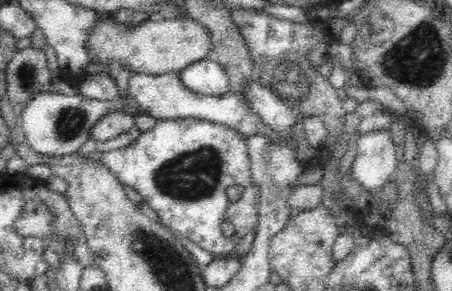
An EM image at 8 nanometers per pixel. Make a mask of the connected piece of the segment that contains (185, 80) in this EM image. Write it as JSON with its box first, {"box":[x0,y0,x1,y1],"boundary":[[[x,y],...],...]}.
{"box":[179,59,230,95],"boundary":[[[200,59],[179,72],[180,84],[188,90],[206,95],[218,95],[230,90],[229,78],[219,62]]]}

